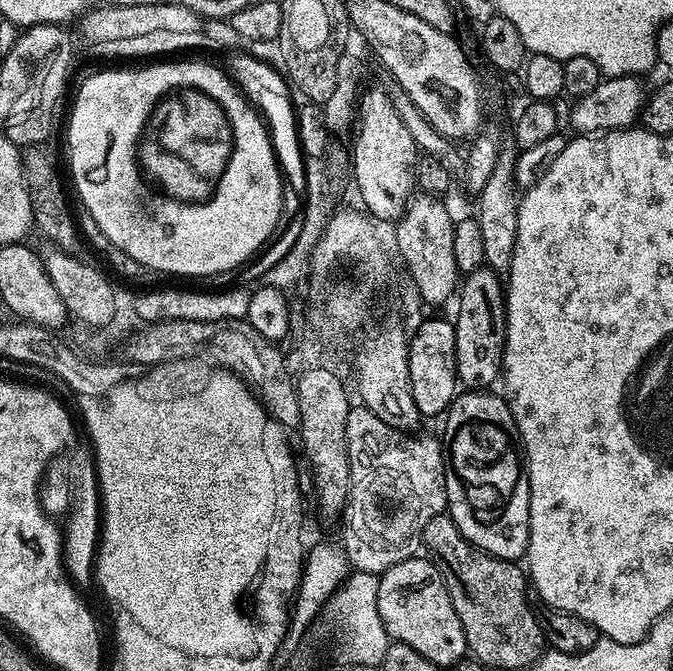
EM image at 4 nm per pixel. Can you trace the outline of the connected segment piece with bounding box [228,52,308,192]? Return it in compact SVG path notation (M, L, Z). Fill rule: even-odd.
M249 52L238 53L232 54L234 56L230 60L230 66L228 65L228 73L233 83L245 96L245 99L260 112L261 117L265 120L272 142L272 149L275 151L276 161L280 165L287 187L291 191L292 189L300 190L300 192L305 191L308 181L304 164L306 158L301 146L300 128L298 123L296 124L294 108L290 98L292 90L289 81L279 69L256 59Z

